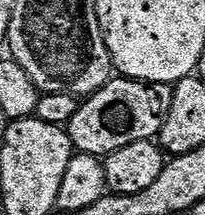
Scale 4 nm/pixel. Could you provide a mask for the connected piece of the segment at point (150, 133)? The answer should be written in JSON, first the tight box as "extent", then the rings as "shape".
{"extent":[66,77,174,157],"shape":[[[113,77],[102,89],[87,96],[77,106],[74,117],[66,125],[66,130],[73,148],[79,154],[106,157],[118,149],[126,149],[126,145],[155,140],[159,136],[162,125],[166,125],[166,117],[170,117],[172,105],[174,105],[174,93],[167,83],[143,83],[140,79]]]}

